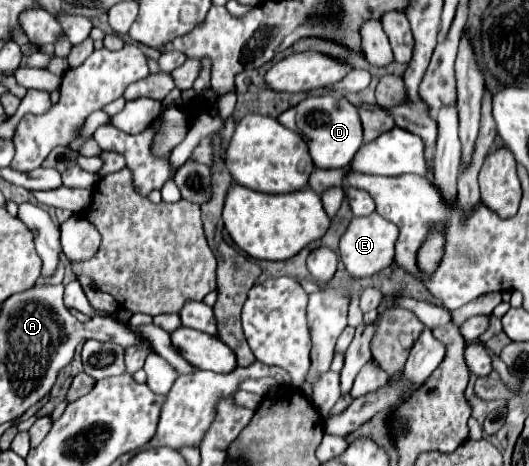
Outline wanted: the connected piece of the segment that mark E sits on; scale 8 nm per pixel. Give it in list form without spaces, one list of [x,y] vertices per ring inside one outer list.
[[[373,213],[367,217],[353,217],[347,225],[345,235],[341,237],[339,249],[341,249],[341,261],[349,275],[353,277],[373,277],[387,269],[393,263],[393,247],[397,243],[397,227],[383,219],[381,215]]]

